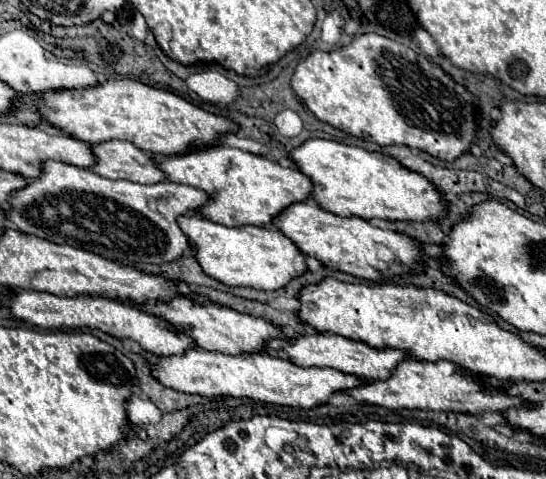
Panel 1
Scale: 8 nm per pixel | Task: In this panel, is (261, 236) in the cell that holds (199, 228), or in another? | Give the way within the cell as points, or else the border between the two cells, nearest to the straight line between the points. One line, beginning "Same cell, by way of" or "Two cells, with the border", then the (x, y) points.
Same cell, by way of (259, 239)

